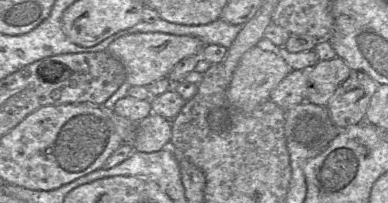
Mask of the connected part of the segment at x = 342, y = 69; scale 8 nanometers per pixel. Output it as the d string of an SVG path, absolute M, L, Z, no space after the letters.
M339 56L319 60L308 71L306 101L327 106L336 89L350 76L351 68Z

